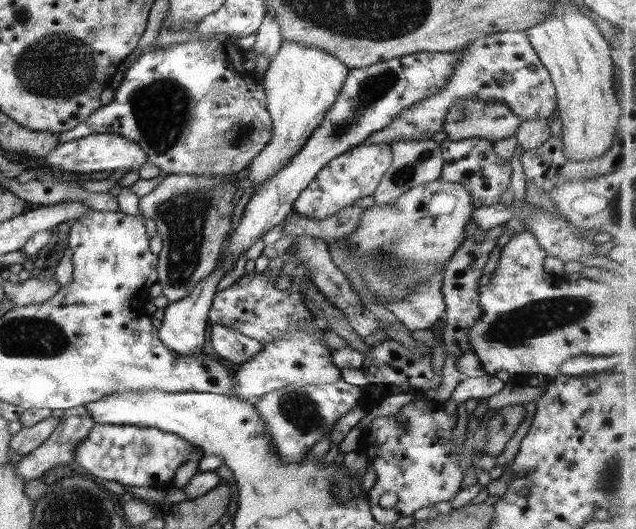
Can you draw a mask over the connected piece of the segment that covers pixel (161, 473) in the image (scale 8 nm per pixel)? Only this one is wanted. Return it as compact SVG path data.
M95 424L89 435L77 443L75 461L101 482L116 481L125 487L157 488L159 485L171 485L175 470L191 452L195 452L193 445L183 437L157 427Z

